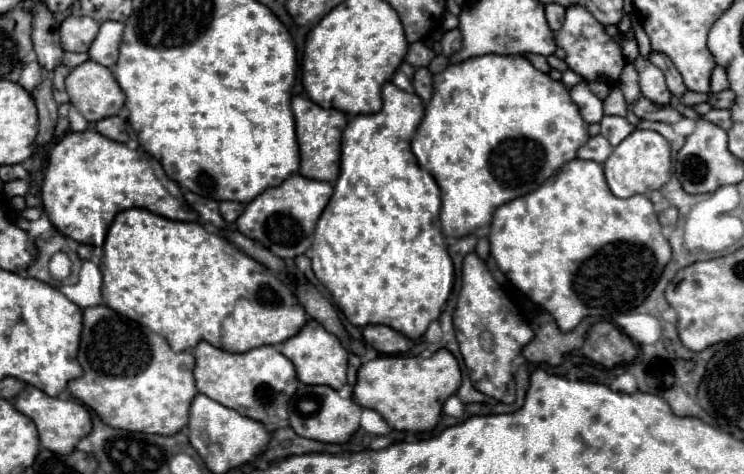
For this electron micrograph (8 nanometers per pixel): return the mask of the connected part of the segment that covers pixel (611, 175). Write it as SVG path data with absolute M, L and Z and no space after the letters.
M636 128L630 136L626 136L604 162L606 182L614 196L630 198L634 194L648 196L654 190L660 190L670 180L670 146L664 136L654 130L640 130Z

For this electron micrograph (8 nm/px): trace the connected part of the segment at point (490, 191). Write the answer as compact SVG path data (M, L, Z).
M486 54L486 56L478 56L478 58L470 58L466 62L460 64L452 64L448 66L444 72L434 74L434 94L432 100L426 104L426 116L418 126L418 132L414 136L412 142L412 152L420 164L420 168L424 168L426 172L430 172L436 180L436 184L440 186L440 194L442 194L442 208L440 208L440 222L442 222L442 232L444 236L466 236L470 232L474 232L476 228L488 226L492 222L492 214L494 210L504 204L510 202L518 196L524 196L532 190L536 190L546 178L550 178L562 164L570 162L576 158L576 150L588 142L588 124L582 120L582 116L578 114L578 108L574 106L574 102L570 100L568 90L562 86L562 82L552 80L548 74L536 70L528 58L524 56L498 56L498 54Z

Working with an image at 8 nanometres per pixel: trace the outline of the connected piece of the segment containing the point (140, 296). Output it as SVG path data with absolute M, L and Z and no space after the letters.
M142 208L122 210L122 214L114 218L104 242L100 270L104 276L104 304L164 336L174 352L190 350L200 340L232 354L266 344L280 344L298 334L308 320L292 288L280 282L266 266L238 250L232 242L208 232L198 222L174 222Z

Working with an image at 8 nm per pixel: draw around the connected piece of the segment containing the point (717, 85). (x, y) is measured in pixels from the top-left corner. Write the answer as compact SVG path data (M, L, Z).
M716 66L712 72L712 78L710 78L710 92L722 92L726 88L728 88L726 72L722 70L722 66Z

